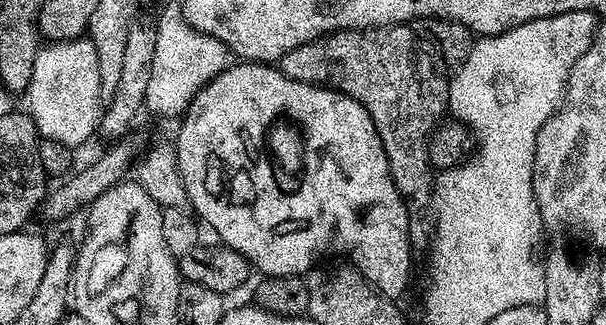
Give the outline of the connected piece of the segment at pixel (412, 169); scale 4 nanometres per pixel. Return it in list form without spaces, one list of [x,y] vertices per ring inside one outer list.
[[[410,25],[377,26],[369,30],[336,30],[334,34],[324,34],[309,44],[293,48],[293,52],[285,52],[278,63],[279,71],[298,82],[311,82],[314,86],[327,86],[331,90],[341,92],[369,112],[373,124],[377,128],[377,136],[381,136],[381,144],[385,148],[385,156],[389,160],[391,175],[395,181],[397,192],[407,205],[409,220],[409,236],[412,251],[426,251],[433,237],[433,199],[435,196],[436,175],[431,165],[431,133],[444,121],[448,113],[446,77],[435,71],[436,63],[432,55],[421,45]]]

